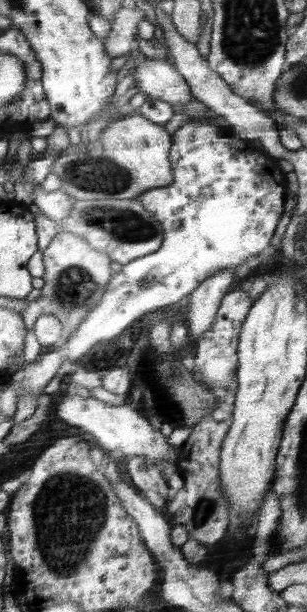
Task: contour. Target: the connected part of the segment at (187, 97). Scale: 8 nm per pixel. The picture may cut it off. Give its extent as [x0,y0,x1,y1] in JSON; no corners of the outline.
[132,55,195,104]

